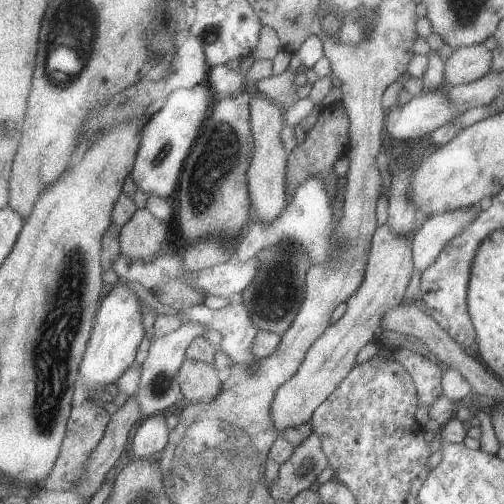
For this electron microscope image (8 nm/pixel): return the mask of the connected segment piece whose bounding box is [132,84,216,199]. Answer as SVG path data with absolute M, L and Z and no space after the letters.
M199 84L168 93L164 106L149 118L141 130L141 144L132 178L139 190L150 195L172 198L176 195L185 160L191 153L203 122L211 115L216 96L210 86Z

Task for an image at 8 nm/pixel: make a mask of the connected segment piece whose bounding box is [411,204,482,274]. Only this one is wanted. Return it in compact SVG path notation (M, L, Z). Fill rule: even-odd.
M477 204L468 208L438 213L426 219L414 235L411 251L413 267L422 274L433 262L442 249L456 238L482 212Z

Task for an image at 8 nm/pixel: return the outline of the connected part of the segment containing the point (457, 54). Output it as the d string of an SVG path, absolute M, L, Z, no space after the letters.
M484 43L454 49L444 68L444 87L474 82L492 68L492 51Z

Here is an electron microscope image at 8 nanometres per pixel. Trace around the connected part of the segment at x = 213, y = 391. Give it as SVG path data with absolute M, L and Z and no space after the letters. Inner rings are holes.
M186 358L178 369L177 381L183 396L191 403L205 403L216 398L223 383L215 365Z

